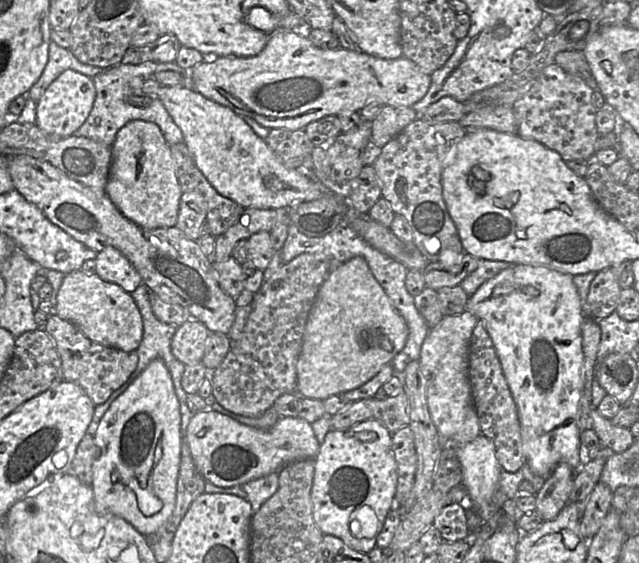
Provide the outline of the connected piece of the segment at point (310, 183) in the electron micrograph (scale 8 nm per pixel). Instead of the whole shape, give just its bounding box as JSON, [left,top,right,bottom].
[156,86,331,209]

